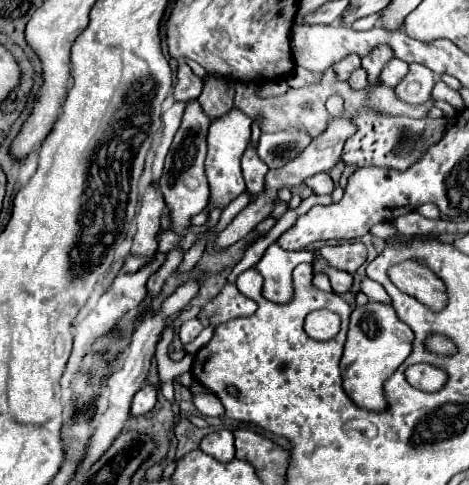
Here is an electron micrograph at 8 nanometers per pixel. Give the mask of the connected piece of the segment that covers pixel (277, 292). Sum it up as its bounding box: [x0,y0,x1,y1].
[255,243,313,303]

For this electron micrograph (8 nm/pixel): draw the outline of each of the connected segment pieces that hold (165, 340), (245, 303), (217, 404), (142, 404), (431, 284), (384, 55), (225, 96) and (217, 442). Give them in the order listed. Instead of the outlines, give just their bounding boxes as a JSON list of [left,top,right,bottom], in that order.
[[155,325,191,403],[197,283,257,327],[193,391,223,417],[131,385,157,415],[388,261,447,311],[361,45,391,85],[197,75,233,119],[199,429,235,461]]

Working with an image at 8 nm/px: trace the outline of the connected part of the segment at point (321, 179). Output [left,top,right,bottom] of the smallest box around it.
[307,173,333,195]

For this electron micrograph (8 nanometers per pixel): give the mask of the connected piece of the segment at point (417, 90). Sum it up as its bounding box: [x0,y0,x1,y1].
[395,63,435,105]

